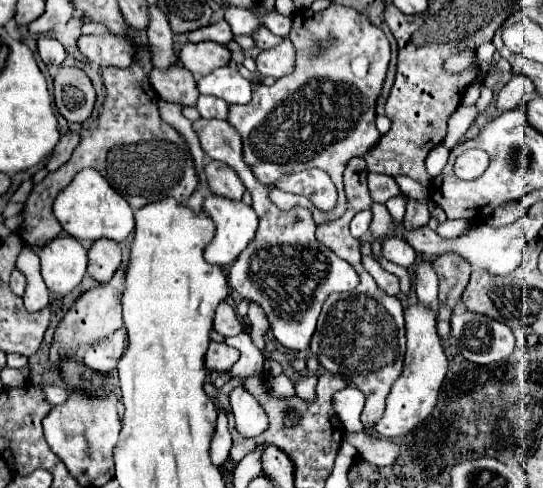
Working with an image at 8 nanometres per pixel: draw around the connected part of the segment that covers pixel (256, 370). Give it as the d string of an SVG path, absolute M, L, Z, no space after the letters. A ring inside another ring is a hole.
M241 332L239 336L225 338L225 344L237 348L241 352L239 362L229 370L231 378L249 378L249 376L261 376L263 372L263 354L261 350L251 342L247 332Z

